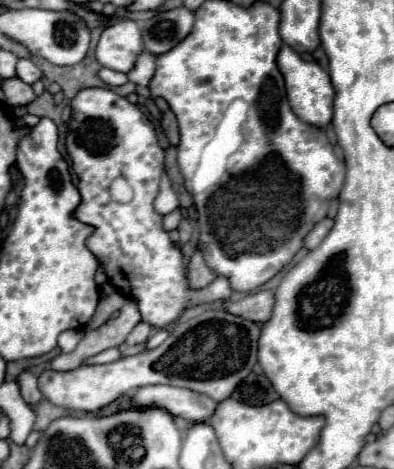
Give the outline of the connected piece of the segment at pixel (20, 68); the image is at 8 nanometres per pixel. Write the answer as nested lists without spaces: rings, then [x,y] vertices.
[[[21,58],[21,60],[17,62],[17,78],[21,78],[25,84],[33,84],[33,82],[37,82],[41,76],[43,76],[41,70],[39,70],[31,60]]]

